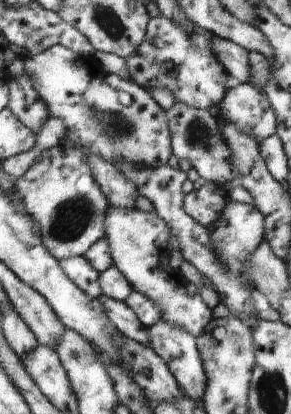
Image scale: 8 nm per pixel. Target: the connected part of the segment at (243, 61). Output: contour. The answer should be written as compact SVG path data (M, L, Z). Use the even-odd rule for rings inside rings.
M214 37L211 42L212 53L225 71L234 76L238 82L248 83L251 77L249 51L231 40Z

